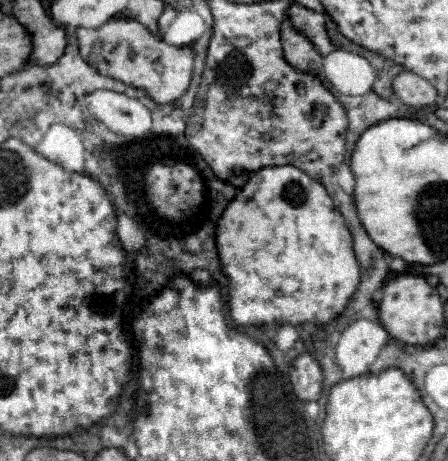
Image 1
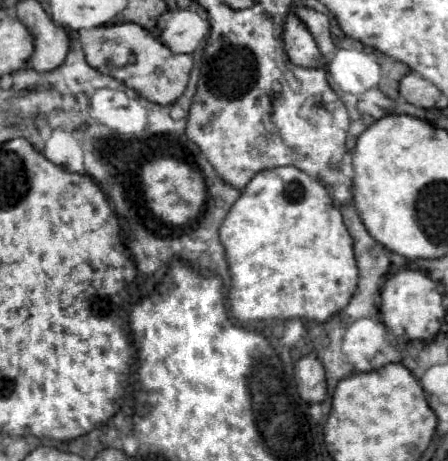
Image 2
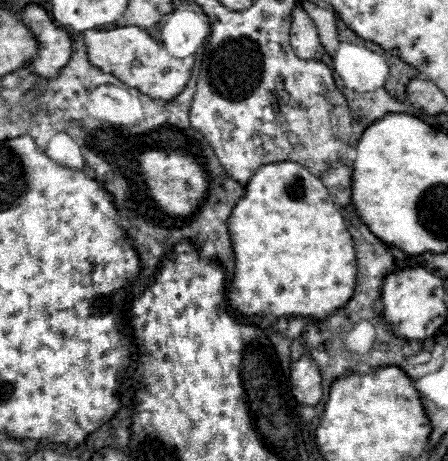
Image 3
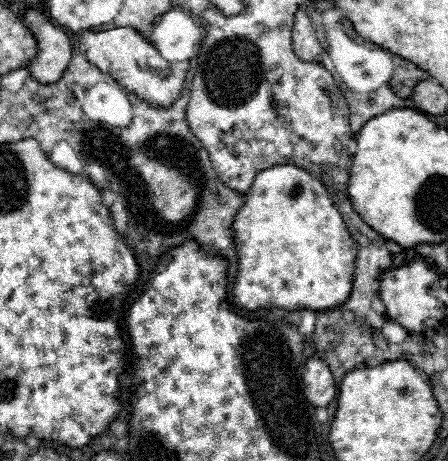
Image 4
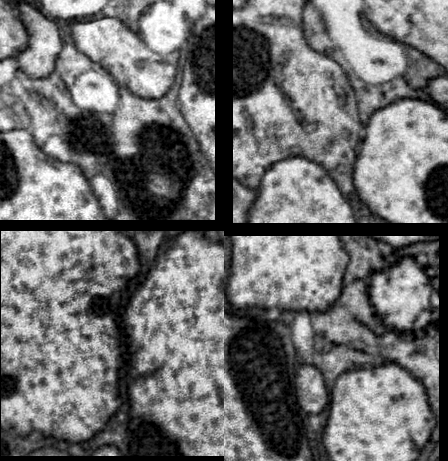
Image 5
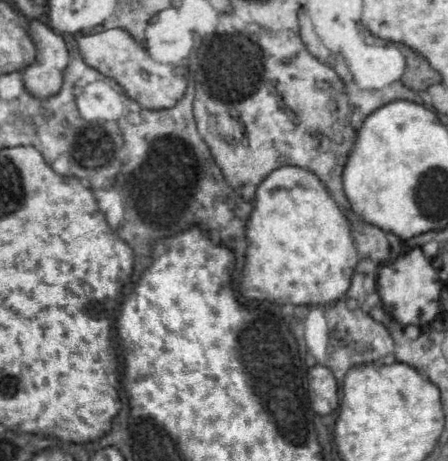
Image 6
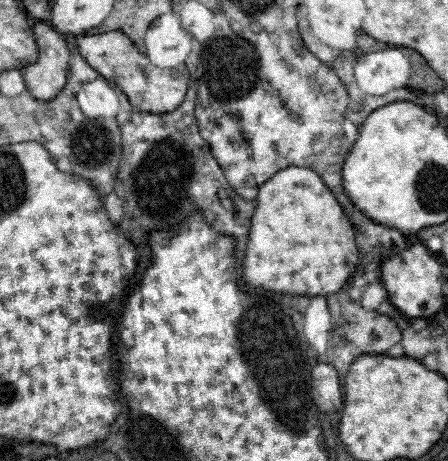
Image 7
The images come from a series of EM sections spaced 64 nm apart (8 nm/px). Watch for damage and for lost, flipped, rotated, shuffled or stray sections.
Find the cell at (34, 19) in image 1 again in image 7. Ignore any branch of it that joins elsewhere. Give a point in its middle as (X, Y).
(44, 80)

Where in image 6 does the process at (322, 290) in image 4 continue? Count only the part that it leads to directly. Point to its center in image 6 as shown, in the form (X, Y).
(301, 250)

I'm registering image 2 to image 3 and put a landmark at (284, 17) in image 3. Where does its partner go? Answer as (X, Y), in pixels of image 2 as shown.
(282, 22)

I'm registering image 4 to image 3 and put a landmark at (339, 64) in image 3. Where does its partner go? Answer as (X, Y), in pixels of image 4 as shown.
(338, 66)

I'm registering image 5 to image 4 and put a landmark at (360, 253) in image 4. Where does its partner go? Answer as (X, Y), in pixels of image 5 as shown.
(350, 258)

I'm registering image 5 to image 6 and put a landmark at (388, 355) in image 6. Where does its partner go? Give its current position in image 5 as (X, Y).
(381, 355)

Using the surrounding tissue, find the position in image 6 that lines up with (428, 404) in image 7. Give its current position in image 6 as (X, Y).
(424, 412)

